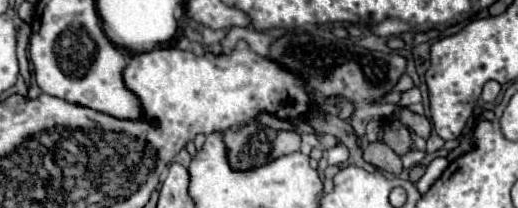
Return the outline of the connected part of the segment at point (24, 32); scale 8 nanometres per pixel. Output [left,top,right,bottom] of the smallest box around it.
[17,22,31,88]

